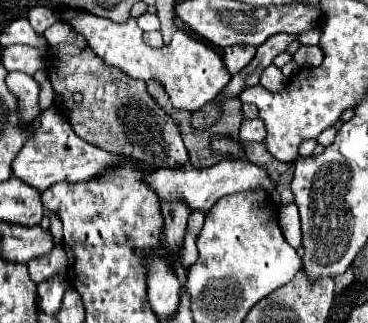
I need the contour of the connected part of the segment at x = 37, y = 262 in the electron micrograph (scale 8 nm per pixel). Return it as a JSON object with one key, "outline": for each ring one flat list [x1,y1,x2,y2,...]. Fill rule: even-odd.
{"outline":[[57,245,49,255,31,259,27,263,27,267,29,267,31,279,35,283,43,283,43,281,47,281,49,277,53,277,57,273,65,273,67,271,67,255,65,255,63,247]]}

